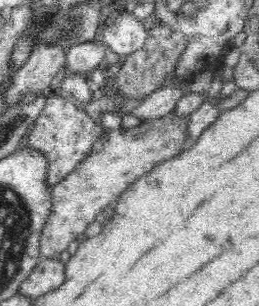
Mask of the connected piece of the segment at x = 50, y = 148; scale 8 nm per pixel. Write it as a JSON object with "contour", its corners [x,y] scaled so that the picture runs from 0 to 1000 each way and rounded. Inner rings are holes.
{"contour":[[[224,301],[181,307],[181,337],[127,399],[124,412],[97,431],[81,480],[147,493],[178,526],[185,556],[170,575],[170,605],[193,614],[236,595],[309,526],[324,523],[355,493],[355,477],[371,467],[409,422],[371,402],[371,392],[340,373],[332,356],[317,356],[293,340],[278,340],[239,320]]]}

